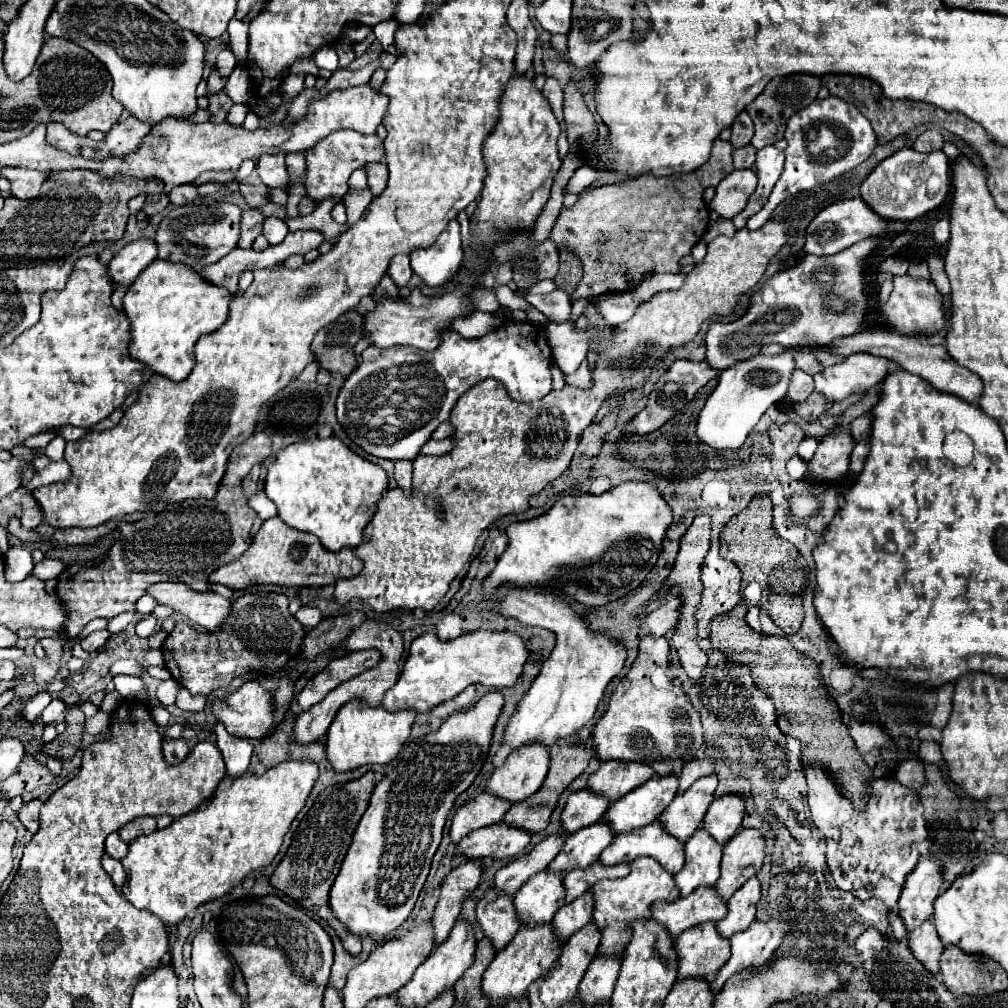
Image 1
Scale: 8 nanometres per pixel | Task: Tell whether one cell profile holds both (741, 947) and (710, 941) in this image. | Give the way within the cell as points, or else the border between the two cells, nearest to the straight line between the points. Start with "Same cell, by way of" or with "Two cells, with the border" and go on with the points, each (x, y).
Two cells, with the border (712, 978), (728, 962), (728, 959), (730, 959), (731, 957), (731, 943), (729, 938)

